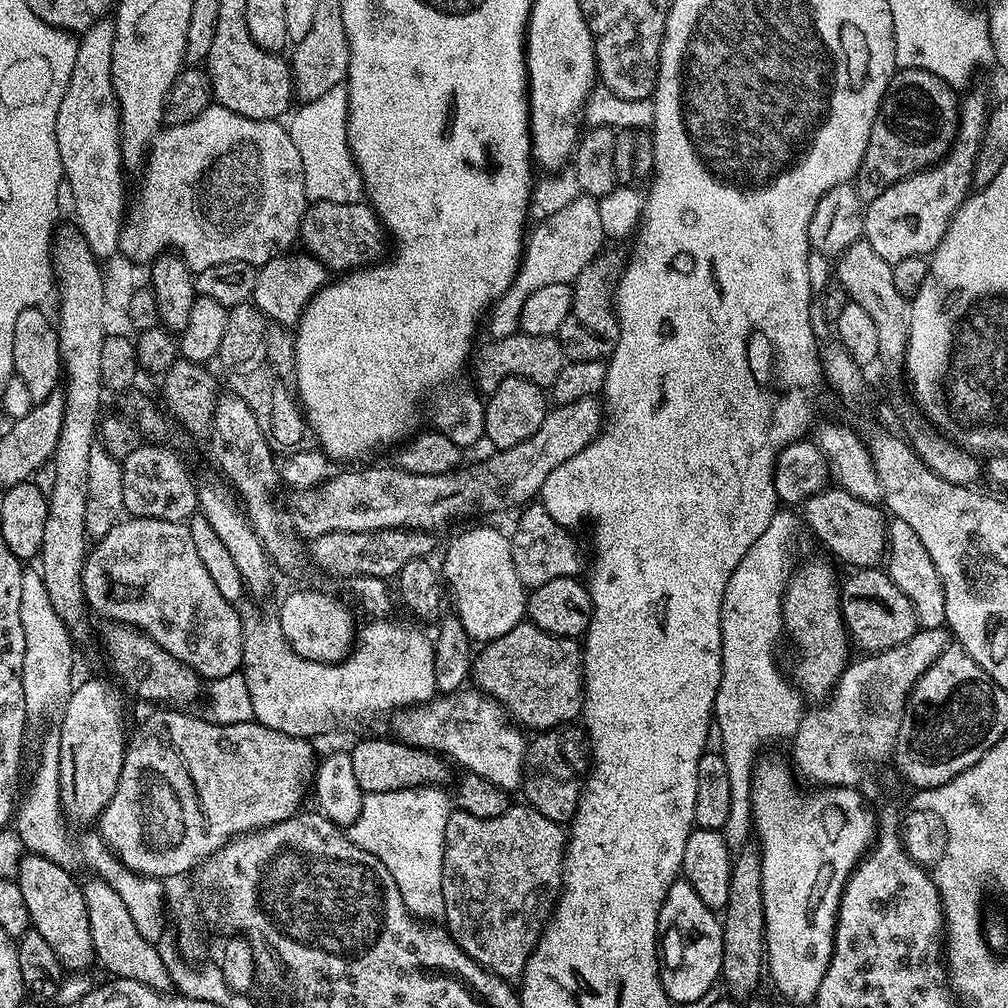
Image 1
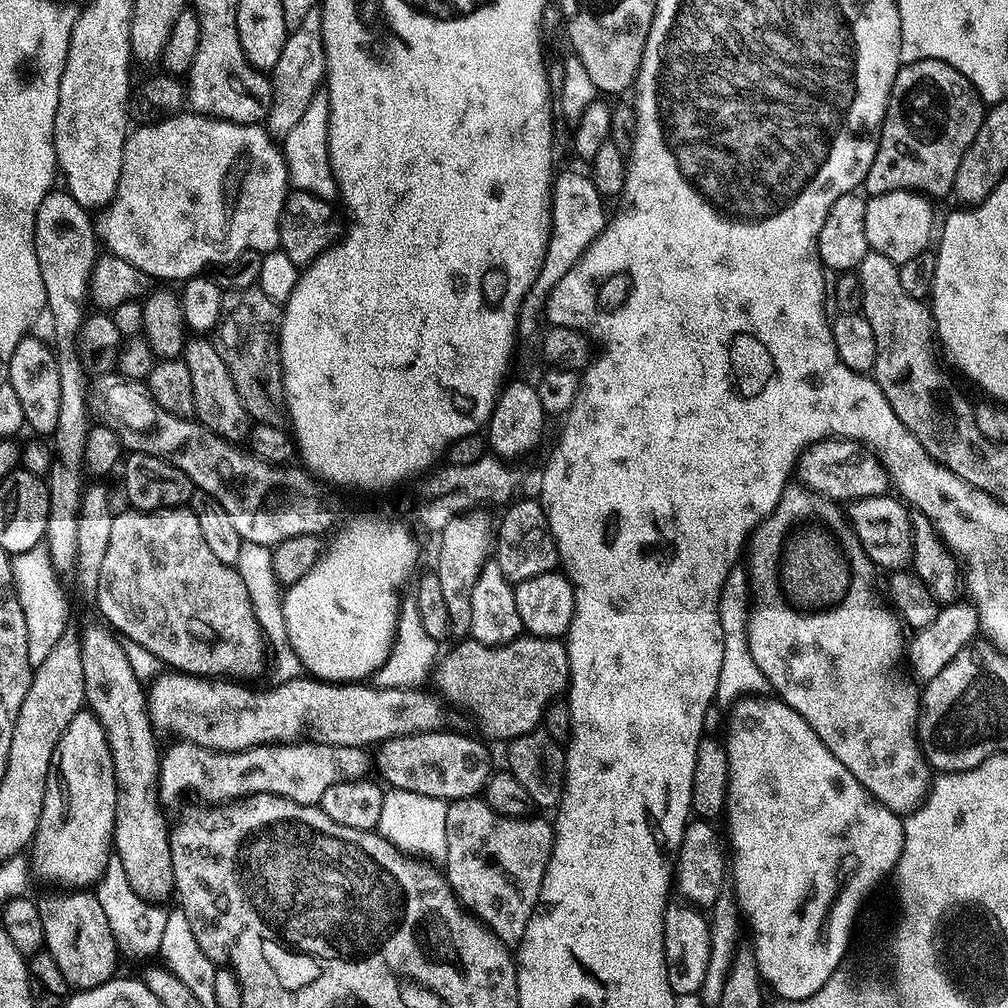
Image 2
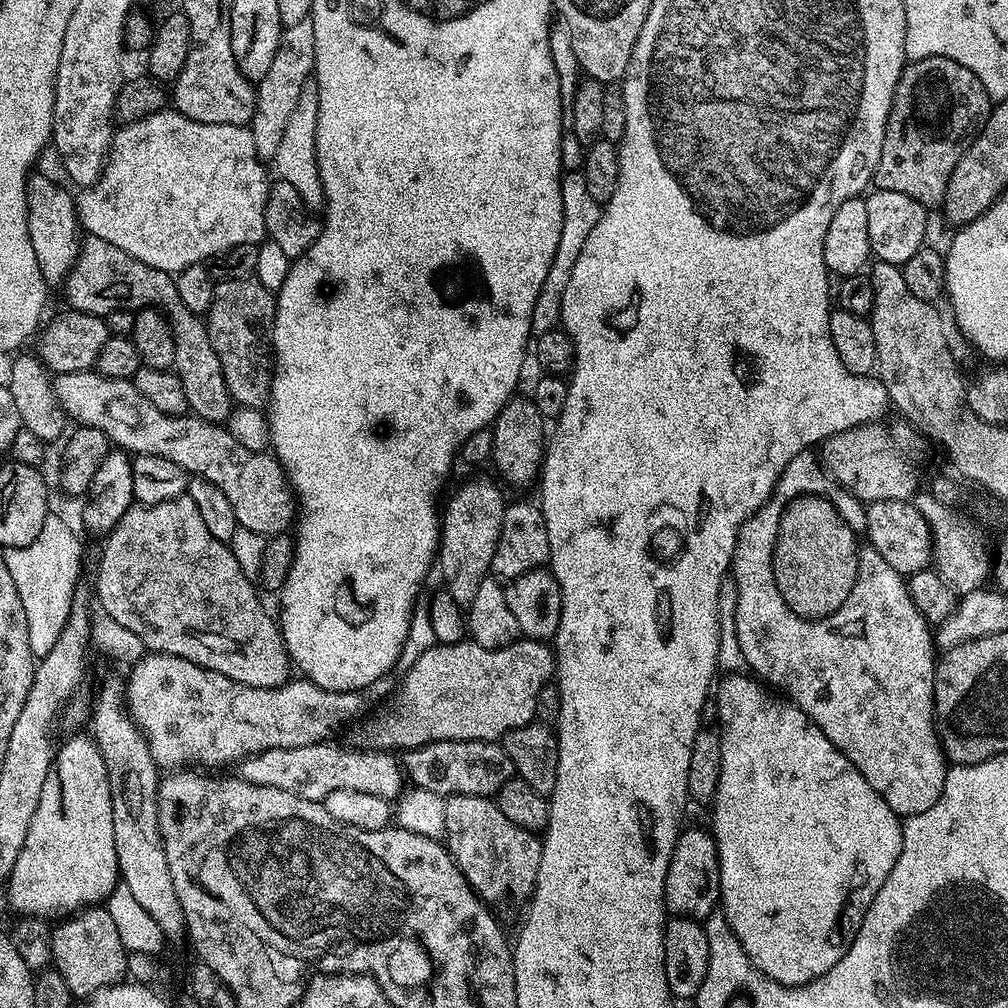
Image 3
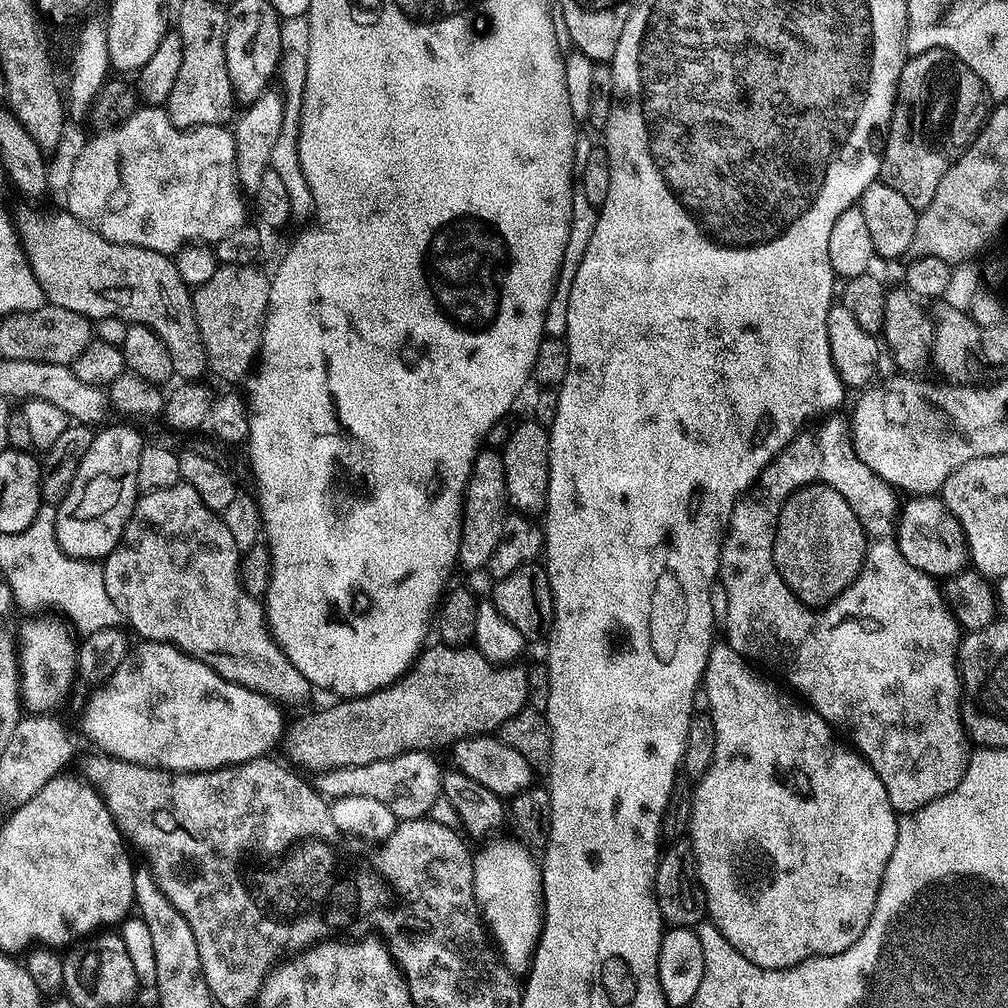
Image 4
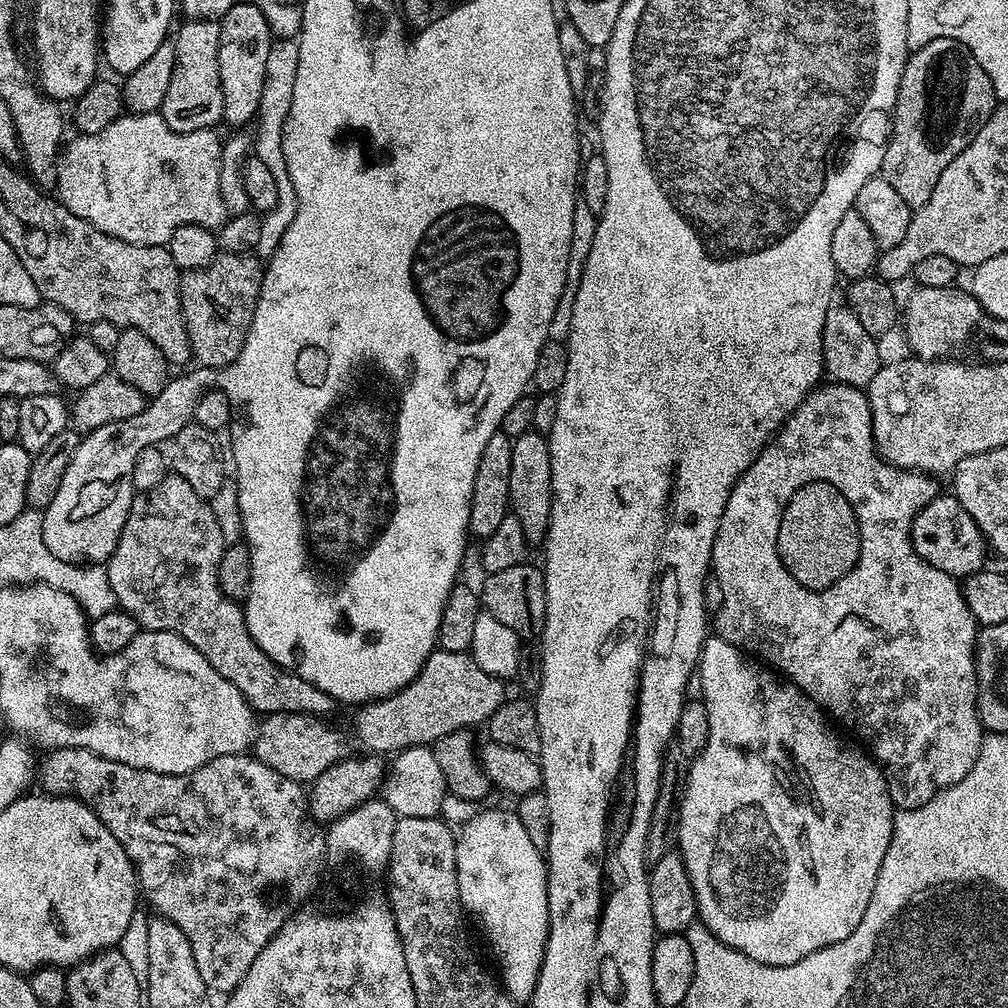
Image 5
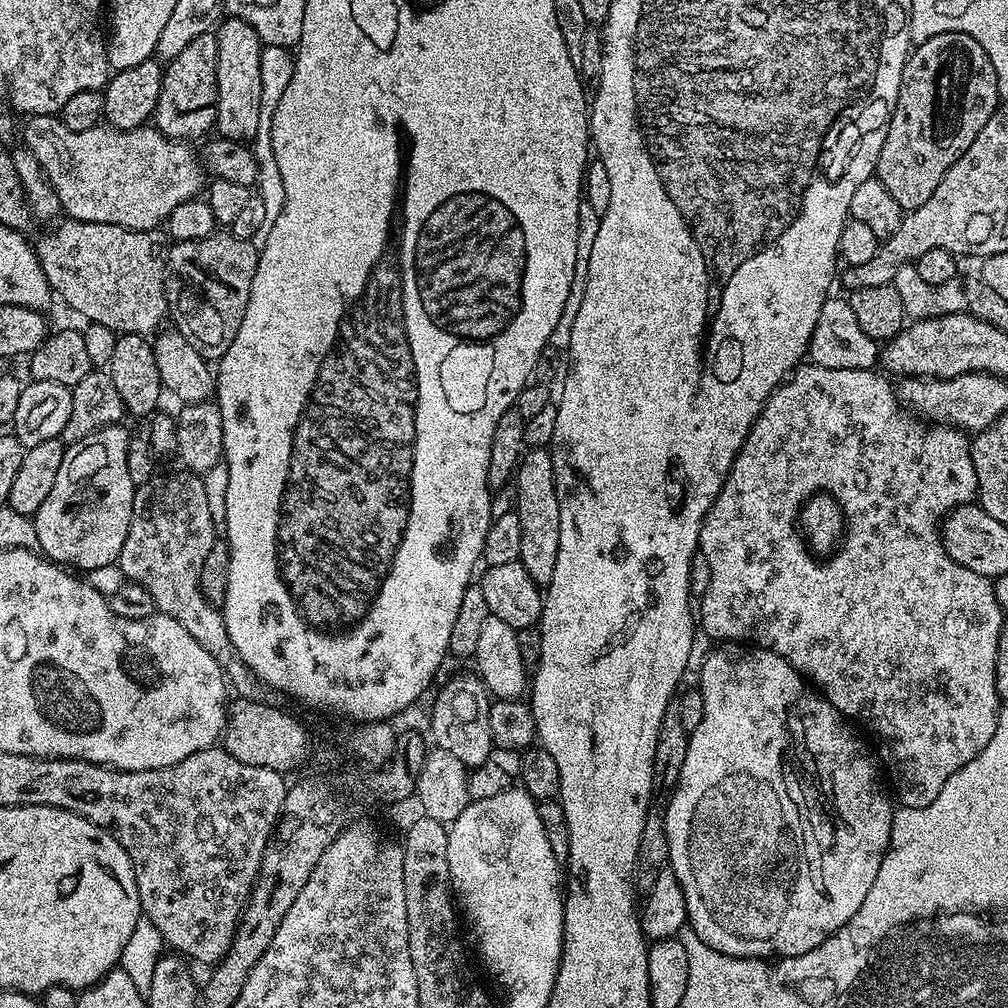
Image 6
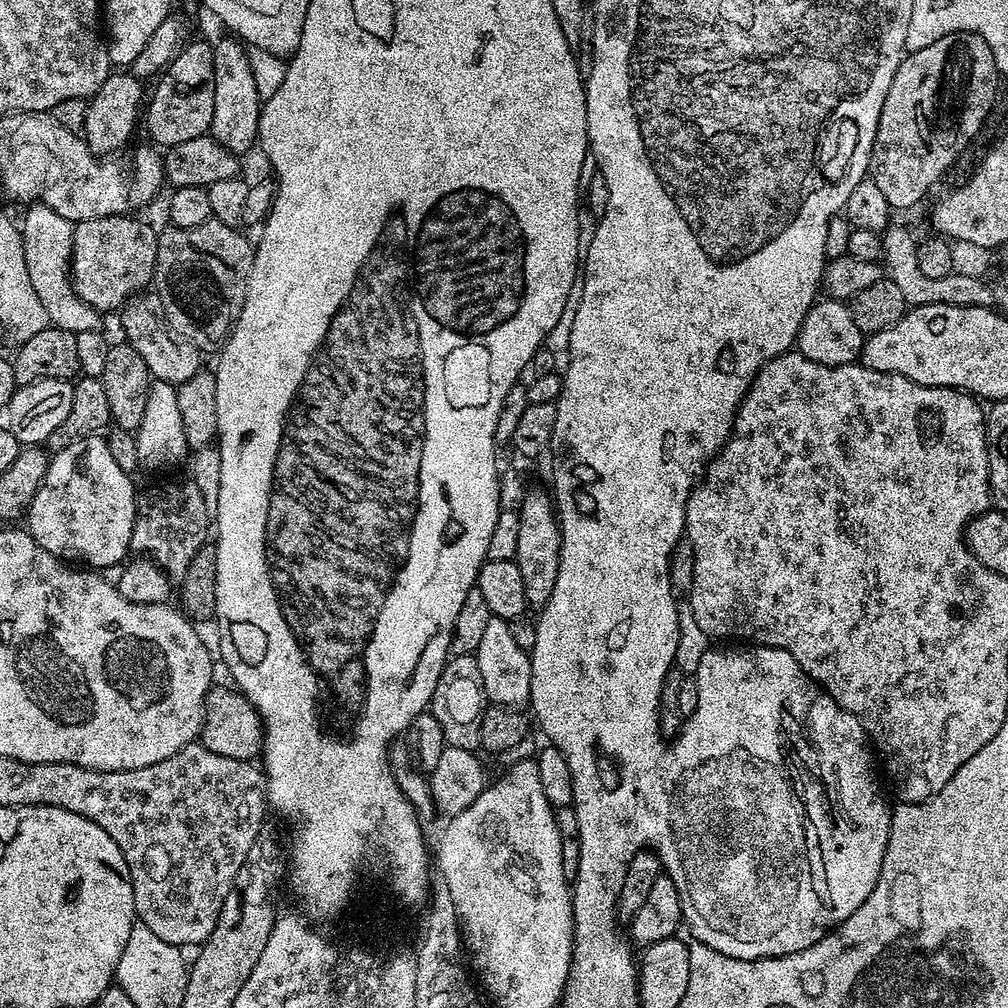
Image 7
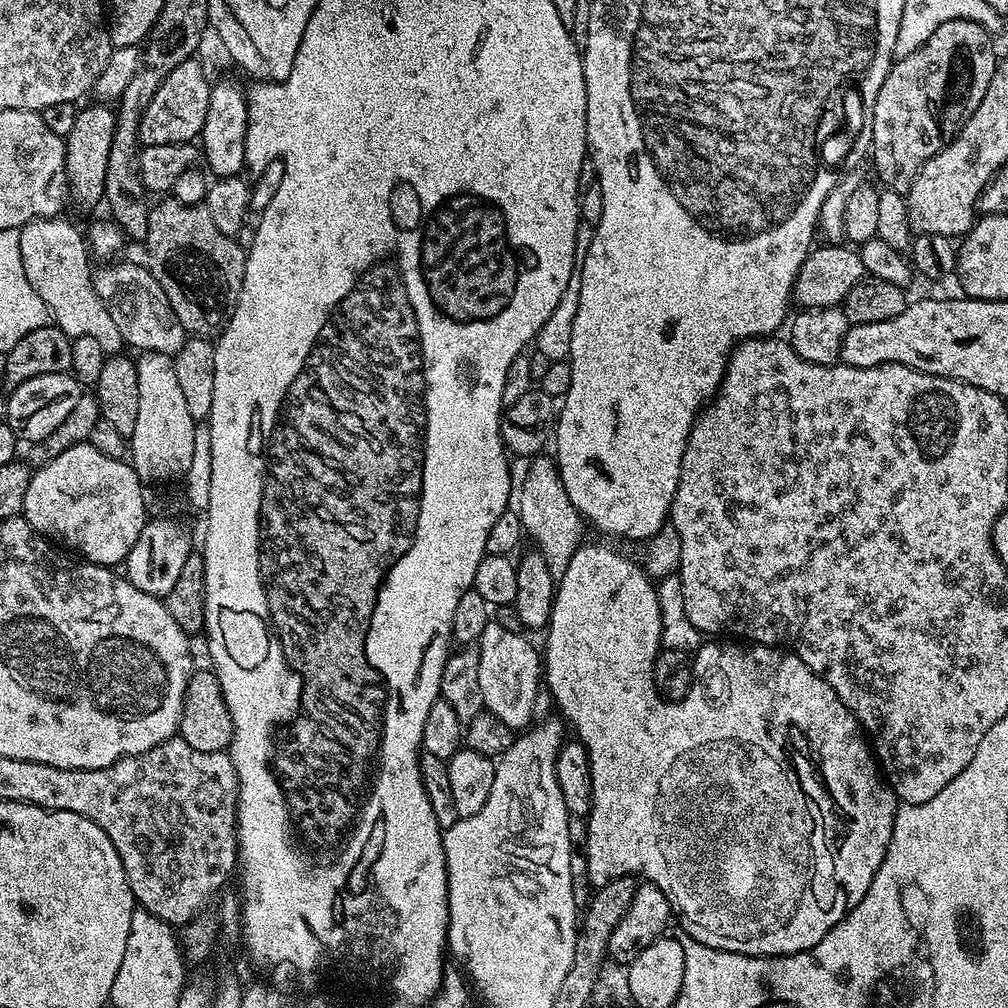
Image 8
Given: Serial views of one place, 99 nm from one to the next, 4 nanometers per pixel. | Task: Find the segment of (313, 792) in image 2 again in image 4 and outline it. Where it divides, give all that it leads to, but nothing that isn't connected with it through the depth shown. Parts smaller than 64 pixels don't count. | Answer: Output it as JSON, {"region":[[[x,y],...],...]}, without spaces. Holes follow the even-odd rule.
{"region":[[[407,752],[382,762],[370,762],[366,766],[331,768],[315,773],[314,787],[329,801],[338,798],[374,798],[394,810],[397,821],[419,820],[425,817],[434,802],[442,795],[442,768],[436,765],[435,755],[427,752]]]}

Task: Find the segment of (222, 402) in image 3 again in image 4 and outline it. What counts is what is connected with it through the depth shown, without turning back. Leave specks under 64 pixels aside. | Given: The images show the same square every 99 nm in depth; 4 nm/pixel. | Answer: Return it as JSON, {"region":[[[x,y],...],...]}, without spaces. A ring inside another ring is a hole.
{"region":[[[24,207],[28,208],[22,209],[20,213],[17,211],[14,216],[16,232],[20,235],[20,244],[28,255],[28,264],[32,267],[38,286],[42,286],[47,303],[74,310],[74,314],[87,316],[93,322],[113,316],[122,318],[129,324],[141,324],[154,330],[154,334],[166,342],[174,362],[174,373],[177,377],[181,376],[181,381],[199,381],[199,376],[209,371],[206,346],[202,346],[202,334],[198,334],[192,292],[188,284],[182,282],[182,274],[178,274],[176,261],[171,255],[110,242],[71,216],[67,210],[60,210],[54,216],[44,219],[30,209],[33,207]]]}

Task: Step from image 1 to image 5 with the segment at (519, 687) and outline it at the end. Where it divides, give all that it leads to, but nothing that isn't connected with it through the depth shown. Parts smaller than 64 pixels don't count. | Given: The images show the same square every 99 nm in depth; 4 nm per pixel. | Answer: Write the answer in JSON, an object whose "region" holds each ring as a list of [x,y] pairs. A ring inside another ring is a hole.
{"region":[[[433,650],[426,658],[424,668],[415,680],[412,680],[402,690],[389,696],[381,696],[378,700],[369,700],[355,709],[356,717],[352,720],[352,732],[344,733],[340,728],[331,728],[327,719],[318,716],[307,716],[297,712],[270,712],[259,721],[258,731],[254,741],[254,755],[270,770],[278,770],[286,778],[296,780],[302,786],[311,785],[330,766],[340,760],[347,760],[357,748],[360,752],[388,752],[395,754],[405,748],[431,746],[446,734],[475,729],[475,724],[487,725],[488,719],[502,706],[506,699],[505,681],[497,676],[486,674],[478,662],[468,652],[446,652]]]}

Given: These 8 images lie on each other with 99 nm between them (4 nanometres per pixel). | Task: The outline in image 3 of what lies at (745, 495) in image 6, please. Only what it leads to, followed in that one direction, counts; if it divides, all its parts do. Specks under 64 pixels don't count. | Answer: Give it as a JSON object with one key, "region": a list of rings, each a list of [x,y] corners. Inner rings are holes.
{"region":[[[809,450],[795,456],[786,466],[784,473],[778,478],[771,498],[740,527],[738,542],[734,546],[734,558],[732,559],[730,576],[731,579],[736,581],[736,589],[738,590],[738,606],[736,607],[738,646],[744,655],[745,665],[747,665],[749,669],[752,667],[753,670],[751,669],[751,671],[755,673],[765,685],[779,690],[787,699],[791,700],[792,703],[797,704],[797,706],[808,715],[808,719],[816,723],[818,730],[822,730],[822,734],[826,734],[826,738],[830,738],[830,742],[834,747],[860,771],[862,778],[866,778],[866,782],[870,782],[870,786],[874,786],[874,790],[878,790],[878,794],[882,794],[882,798],[886,802],[886,806],[890,806],[890,810],[894,810],[896,815],[901,818],[907,818],[914,814],[922,814],[922,810],[930,810],[930,806],[934,806],[934,802],[938,802],[938,798],[944,789],[944,779],[949,770],[944,750],[940,747],[940,738],[936,735],[936,699],[934,698],[934,686],[936,685],[938,648],[934,643],[933,629],[930,627],[928,621],[924,619],[923,614],[914,606],[912,596],[908,593],[907,579],[901,576],[898,570],[891,568],[877,552],[873,551],[867,553],[866,566],[862,566],[858,570],[858,578],[854,582],[854,590],[850,590],[850,598],[846,598],[846,602],[842,602],[842,606],[834,614],[830,614],[824,620],[804,620],[798,614],[794,614],[790,610],[790,606],[786,606],[782,594],[778,594],[778,586],[774,582],[774,570],[772,569],[772,555],[774,554],[774,546],[776,545],[778,526],[780,525],[780,519],[782,518],[784,509],[787,508],[791,500],[796,500],[800,496],[811,495],[822,496],[825,500],[830,501],[838,510],[838,514],[842,514],[842,518],[851,528],[859,529],[864,523],[865,505],[853,492],[848,492],[845,488],[841,488],[840,485],[824,471],[815,451]]]}

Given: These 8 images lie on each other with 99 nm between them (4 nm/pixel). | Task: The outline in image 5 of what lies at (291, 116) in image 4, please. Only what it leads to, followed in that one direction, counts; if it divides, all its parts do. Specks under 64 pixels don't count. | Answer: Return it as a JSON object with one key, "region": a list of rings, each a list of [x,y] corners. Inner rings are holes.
{"region":[[[273,39],[270,55],[266,57],[266,74],[262,86],[262,102],[258,113],[258,132],[254,134],[254,154],[270,169],[274,183],[278,185],[278,202],[269,212],[262,216],[262,238],[259,251],[265,254],[275,252],[282,242],[282,234],[286,234],[286,226],[294,222],[296,213],[296,195],[294,182],[290,182],[290,170],[286,170],[286,154],[282,148],[282,132],[286,126],[286,118],[290,114],[290,98],[294,94],[294,78],[298,78],[299,43],[295,39]]]}

